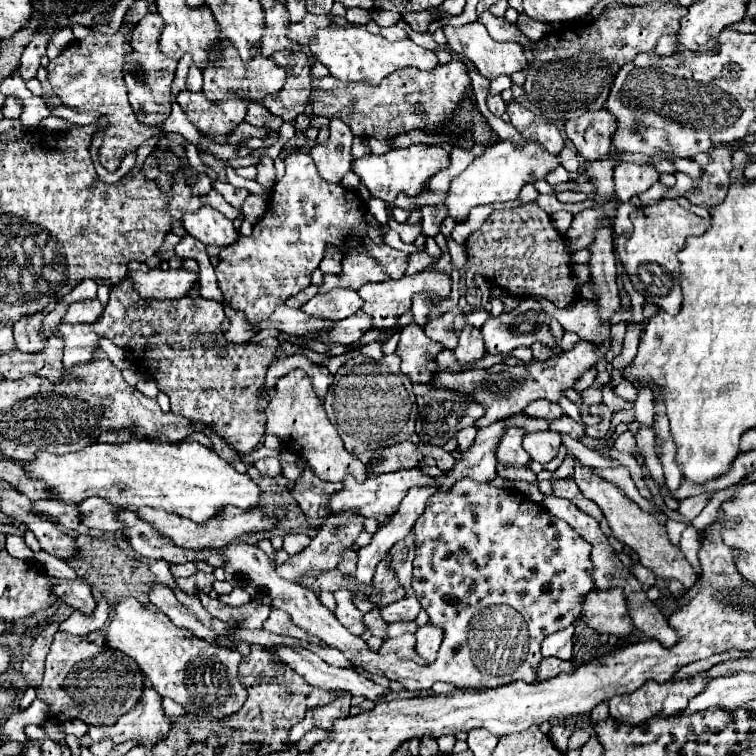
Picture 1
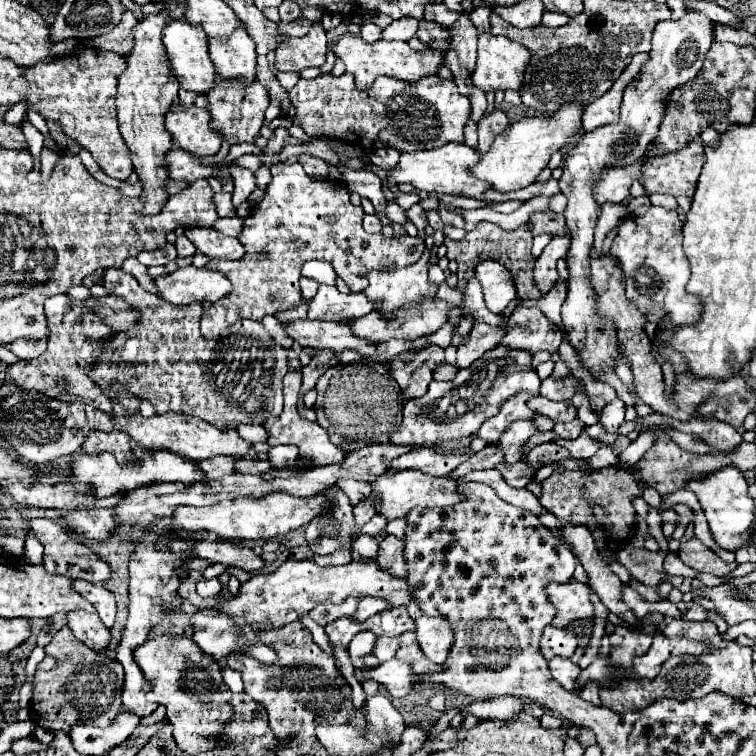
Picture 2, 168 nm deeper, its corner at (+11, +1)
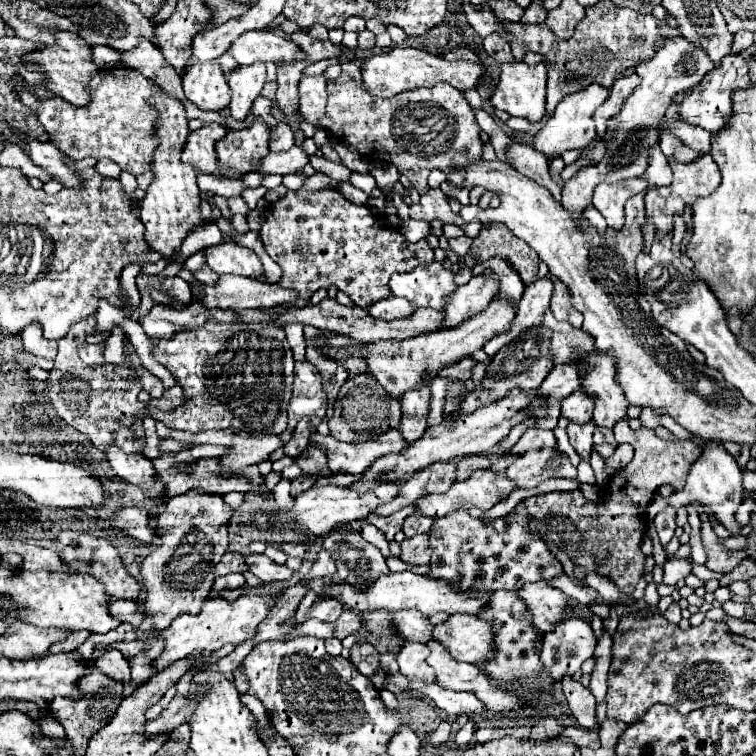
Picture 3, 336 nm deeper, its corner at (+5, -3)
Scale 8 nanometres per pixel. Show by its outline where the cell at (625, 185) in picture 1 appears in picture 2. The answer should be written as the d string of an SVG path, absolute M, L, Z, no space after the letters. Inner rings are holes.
M623 166L623 168L605 168L601 182L597 184L595 198L599 204L605 202L623 202L629 196L629 188L633 180L641 178L639 166Z

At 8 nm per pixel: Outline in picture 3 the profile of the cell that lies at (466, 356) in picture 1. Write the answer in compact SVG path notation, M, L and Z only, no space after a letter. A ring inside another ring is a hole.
M545 276L545 278L533 282L531 286L525 288L525 294L519 300L519 310L517 310L517 316L513 320L511 330L507 334L495 336L483 348L489 358L493 358L501 346L515 340L525 328L531 328L531 326L537 326L543 322L543 314L549 308L549 300L551 300L551 290L553 290L553 282L549 280L549 276Z

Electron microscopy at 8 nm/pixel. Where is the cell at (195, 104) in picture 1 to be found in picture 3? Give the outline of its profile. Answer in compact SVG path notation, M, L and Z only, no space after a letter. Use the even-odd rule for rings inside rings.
M207 124L201 130L195 130L189 134L187 144L183 148L181 160L191 164L197 172L203 174L213 174L219 166L215 158L215 144L223 140L227 130L219 124Z

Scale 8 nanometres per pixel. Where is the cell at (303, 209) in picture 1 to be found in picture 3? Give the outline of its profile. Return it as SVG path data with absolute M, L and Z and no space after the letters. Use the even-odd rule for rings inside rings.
M301 188L297 192L287 192L275 204L267 206L259 234L267 254L283 268L279 286L299 290L299 306L305 306L315 290L329 288L333 284L343 290L355 306L369 308L391 296L389 278L395 272L413 272L417 266L427 266L433 262L433 248L427 244L427 240L419 240L417 244L407 242L399 230L391 228L385 216L377 218L369 206L357 206L345 200L335 188L319 192L307 192Z

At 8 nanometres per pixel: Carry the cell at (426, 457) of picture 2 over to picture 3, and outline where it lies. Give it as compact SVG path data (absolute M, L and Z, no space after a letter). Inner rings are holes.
M483 454L477 456L467 456L467 458L459 458L457 460L457 480L467 480L467 476L471 478L471 474L479 468L489 468L491 460Z

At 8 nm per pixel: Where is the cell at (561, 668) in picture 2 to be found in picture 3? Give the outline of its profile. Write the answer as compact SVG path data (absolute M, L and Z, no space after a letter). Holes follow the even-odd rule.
M563 678L563 694L567 698L567 704L571 708L571 714L577 718L581 728L587 730L599 730L599 722L595 716L595 696L585 688L581 682L573 678Z

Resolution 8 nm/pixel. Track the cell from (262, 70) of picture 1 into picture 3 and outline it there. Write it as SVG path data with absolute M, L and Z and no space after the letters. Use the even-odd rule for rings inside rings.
M255 118L251 130L229 130L227 136L217 142L215 150L223 174L241 178L253 172L269 154L269 130Z

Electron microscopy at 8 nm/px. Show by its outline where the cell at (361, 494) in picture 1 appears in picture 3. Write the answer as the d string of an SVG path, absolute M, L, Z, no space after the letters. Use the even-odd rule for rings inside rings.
M477 470L469 480L455 482L447 494L429 494L427 498L419 498L415 504L421 514L441 518L455 510L489 510L499 504L503 496L509 496L515 488L517 484L511 482L505 472L495 474L493 470Z

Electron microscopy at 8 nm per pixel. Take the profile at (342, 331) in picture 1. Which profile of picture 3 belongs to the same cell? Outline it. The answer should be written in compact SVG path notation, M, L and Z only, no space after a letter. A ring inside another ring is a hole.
M491 272L489 276L473 276L465 286L459 286L455 294L447 298L443 326L455 328L473 314L483 312L495 298L497 290L499 290L497 274Z

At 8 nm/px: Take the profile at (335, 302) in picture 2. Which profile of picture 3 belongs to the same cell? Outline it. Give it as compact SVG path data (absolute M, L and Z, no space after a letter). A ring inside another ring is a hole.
M387 298L383 302L377 302L375 306L367 308L369 314L373 314L373 318L383 318L383 320L397 320L397 318L407 318L415 312L417 308L411 306L409 300L405 298Z

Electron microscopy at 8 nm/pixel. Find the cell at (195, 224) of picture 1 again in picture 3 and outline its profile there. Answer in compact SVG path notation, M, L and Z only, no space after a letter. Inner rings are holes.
M235 242L217 244L205 250L207 264L217 274L233 274L233 276L247 276L259 280L263 276L261 260L249 248L243 248Z

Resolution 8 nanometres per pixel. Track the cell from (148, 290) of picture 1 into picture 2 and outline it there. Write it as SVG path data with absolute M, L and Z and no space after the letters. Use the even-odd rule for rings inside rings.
M195 266L177 268L177 270L171 272L171 274L159 276L159 278L155 278L155 286L157 286L161 298L167 300L167 302L173 302L173 304L203 302L205 298L207 298L207 300L217 300L217 298L229 294L229 290L231 290L231 282L229 282L225 276L221 276L219 272L213 272L213 270L195 268Z

